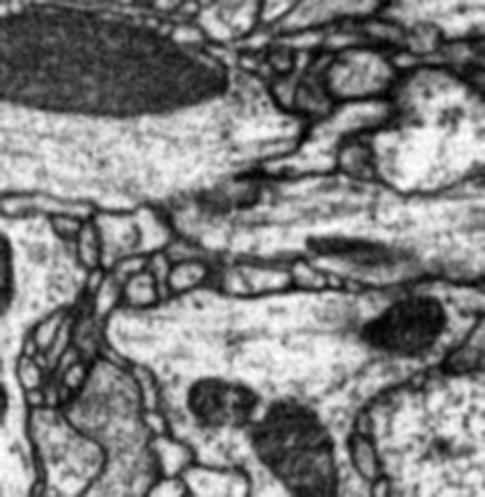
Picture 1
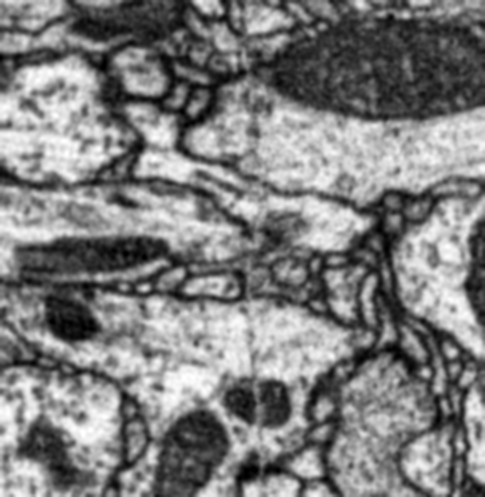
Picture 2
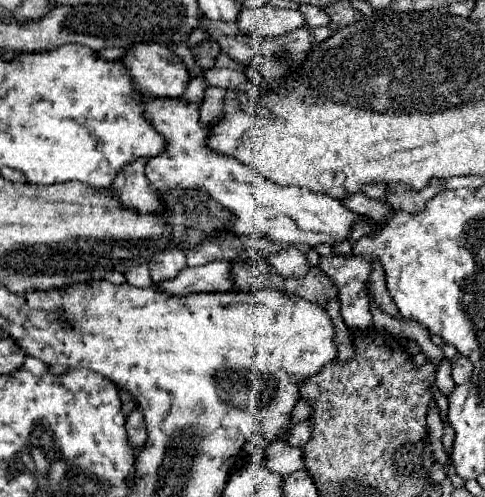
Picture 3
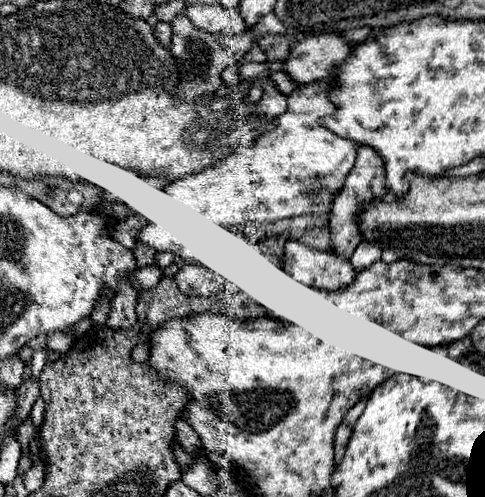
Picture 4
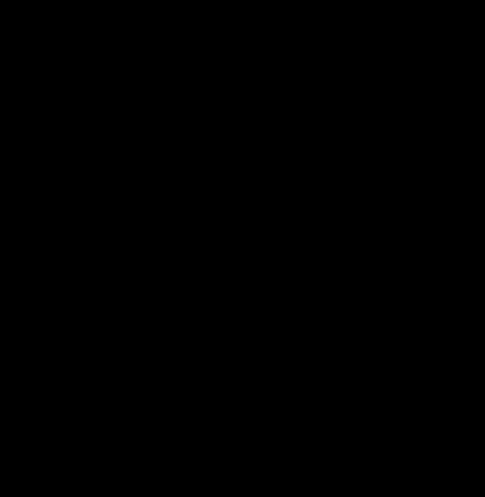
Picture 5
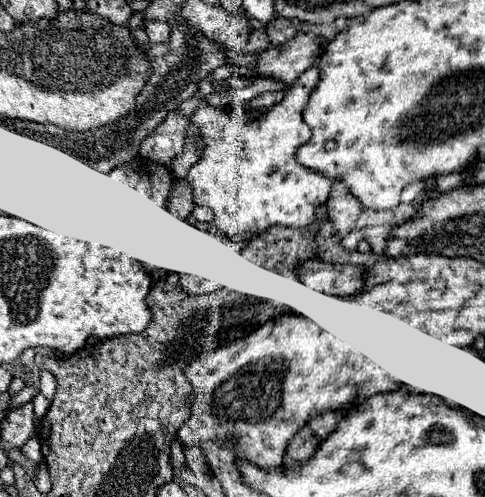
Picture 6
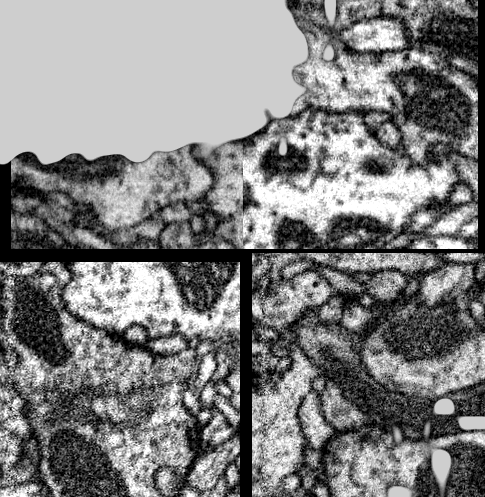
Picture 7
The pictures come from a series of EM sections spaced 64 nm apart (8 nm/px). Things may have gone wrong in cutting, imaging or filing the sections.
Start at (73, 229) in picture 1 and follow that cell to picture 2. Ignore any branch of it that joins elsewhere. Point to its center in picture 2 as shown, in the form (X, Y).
(413, 209)

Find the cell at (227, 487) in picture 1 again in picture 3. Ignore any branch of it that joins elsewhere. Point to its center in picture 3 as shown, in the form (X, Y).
(250, 492)

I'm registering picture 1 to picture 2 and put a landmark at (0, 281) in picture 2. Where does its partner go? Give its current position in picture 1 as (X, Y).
(480, 283)

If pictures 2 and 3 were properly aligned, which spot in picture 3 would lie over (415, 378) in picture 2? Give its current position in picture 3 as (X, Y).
(407, 375)

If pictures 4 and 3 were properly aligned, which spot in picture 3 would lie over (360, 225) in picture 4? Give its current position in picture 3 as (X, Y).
(145, 243)

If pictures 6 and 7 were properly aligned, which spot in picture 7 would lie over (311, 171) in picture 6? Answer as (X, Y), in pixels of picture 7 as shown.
(189, 194)

